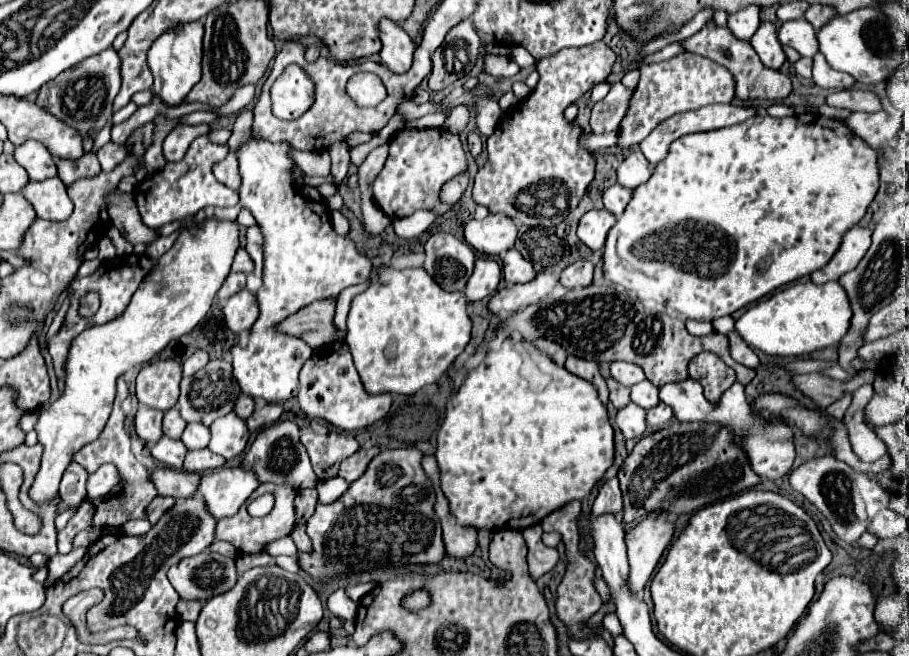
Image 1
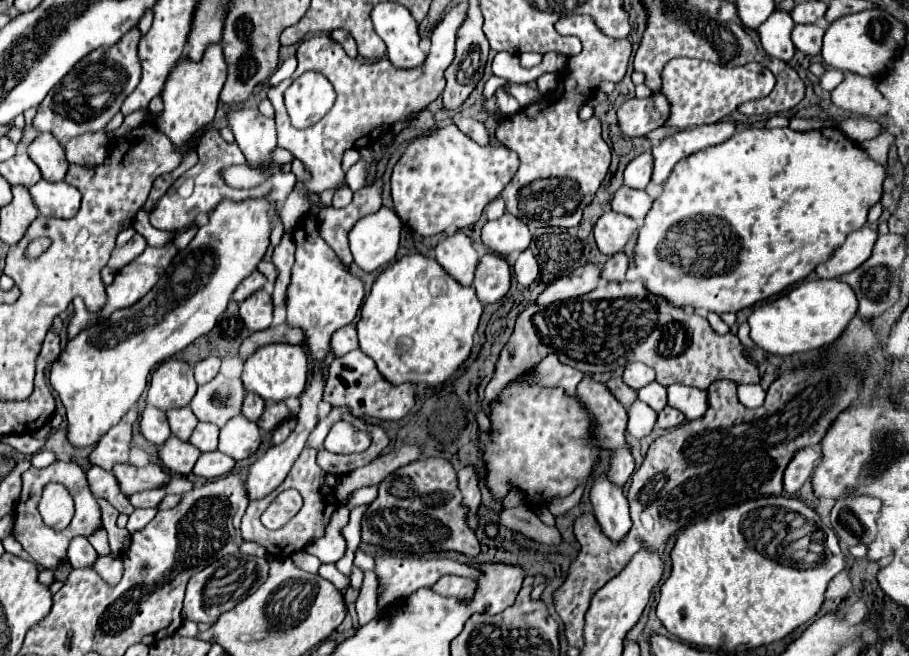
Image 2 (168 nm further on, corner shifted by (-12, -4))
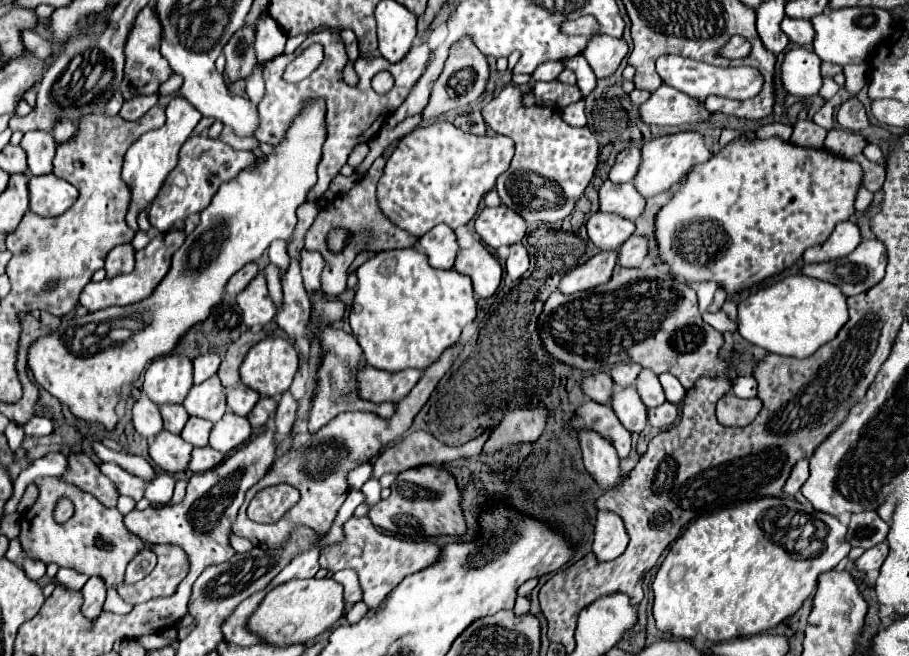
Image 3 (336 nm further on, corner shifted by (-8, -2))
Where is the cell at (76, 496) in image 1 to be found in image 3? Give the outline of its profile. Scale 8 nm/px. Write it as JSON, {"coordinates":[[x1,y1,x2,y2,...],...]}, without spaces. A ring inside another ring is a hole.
{"coordinates":[[106,462,100,464,100,472,114,482,116,492,118,492,120,496,130,496,130,498,134,498,136,502,142,498,144,488,146,488,144,480,140,480,140,478,128,474,128,472,124,472,124,470,122,470,120,466,116,466,116,464,106,464]]}

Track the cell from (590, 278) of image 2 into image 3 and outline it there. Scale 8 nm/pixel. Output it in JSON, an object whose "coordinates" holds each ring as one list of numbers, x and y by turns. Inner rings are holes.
{"coordinates":[[618,250,614,252,600,252,592,256,582,266,570,270,558,284,558,290,562,294,574,294,580,290,590,290,600,284,606,284,612,276,612,270,618,260]]}

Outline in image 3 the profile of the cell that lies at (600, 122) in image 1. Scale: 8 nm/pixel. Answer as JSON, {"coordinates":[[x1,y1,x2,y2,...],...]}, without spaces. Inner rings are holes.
{"coordinates":[[662,84,652,96,638,106,640,120,652,126,680,126,708,120,708,110,698,106,696,100,684,96,680,90]]}

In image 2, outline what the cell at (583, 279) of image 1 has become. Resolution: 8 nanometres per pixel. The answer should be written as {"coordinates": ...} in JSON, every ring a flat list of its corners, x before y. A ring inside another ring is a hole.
{"coordinates":[[624,252,614,254,614,256,602,266,602,280,622,282,628,266,630,266,630,256,628,256,628,254,624,254]]}

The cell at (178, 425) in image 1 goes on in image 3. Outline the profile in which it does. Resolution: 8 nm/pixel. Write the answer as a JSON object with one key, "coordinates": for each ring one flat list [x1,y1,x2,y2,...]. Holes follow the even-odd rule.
{"coordinates":[[164,404,160,406,160,412,164,418,164,428,172,434,180,434,190,418,188,412,184,412,182,404]]}

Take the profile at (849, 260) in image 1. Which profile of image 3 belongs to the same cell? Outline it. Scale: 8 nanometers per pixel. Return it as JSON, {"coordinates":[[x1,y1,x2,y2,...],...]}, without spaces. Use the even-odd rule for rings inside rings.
{"coordinates":[[840,222,824,244,808,248,802,258,806,264,820,264,820,262,838,260,838,258,854,252,860,246,860,242,862,242,860,228,854,222]]}

